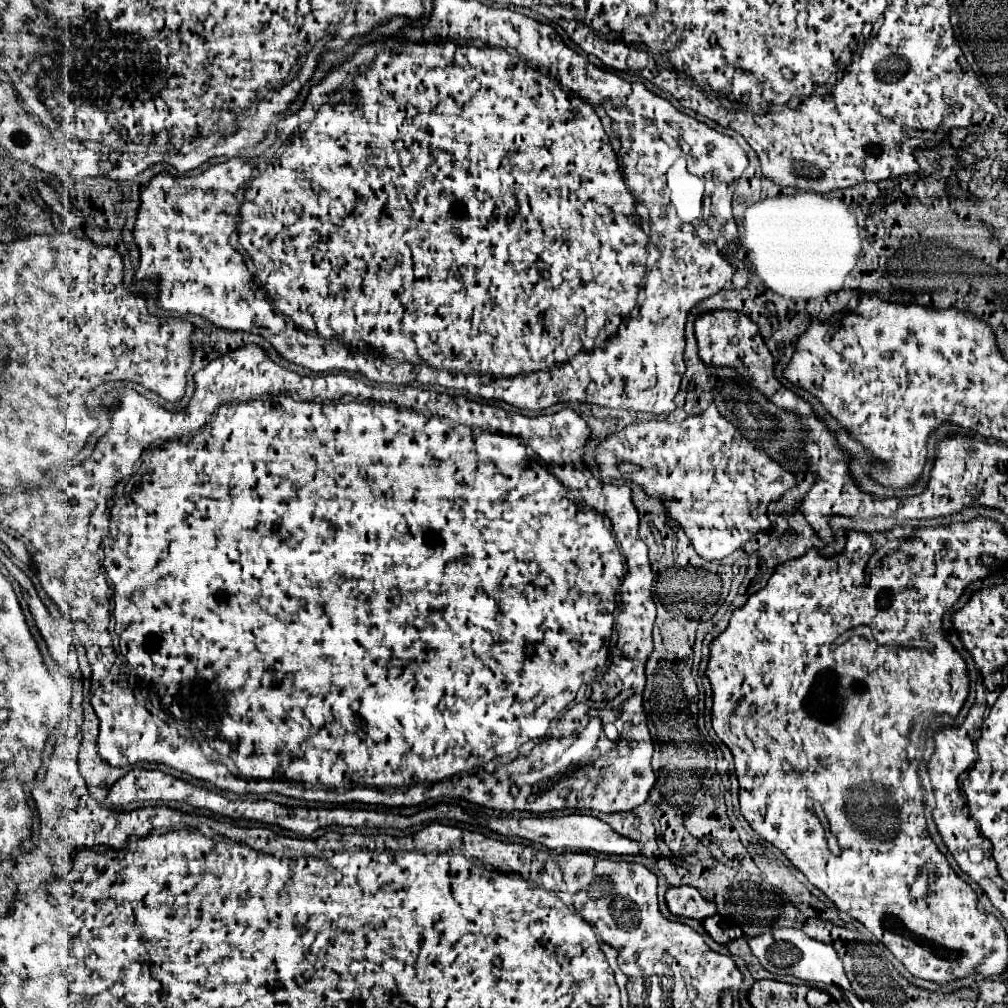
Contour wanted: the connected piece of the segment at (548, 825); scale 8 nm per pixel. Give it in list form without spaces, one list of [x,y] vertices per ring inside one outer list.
[[[570,814],[570,816],[554,816],[554,818],[538,818],[538,816],[530,816],[530,818],[522,818],[522,820],[514,820],[510,816],[488,816],[488,828],[502,834],[502,836],[518,836],[518,838],[528,838],[532,842],[538,842],[546,848],[566,848],[566,850],[596,850],[596,852],[606,852],[606,854],[616,854],[616,856],[632,856],[632,854],[640,854],[640,846],[630,840],[624,838],[620,834],[616,834],[606,822],[592,818],[592,816],[584,816],[584,814]]]

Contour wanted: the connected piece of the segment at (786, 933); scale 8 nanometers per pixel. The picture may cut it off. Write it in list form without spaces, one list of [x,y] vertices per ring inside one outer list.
[[[776,928],[770,932],[764,932],[756,938],[750,938],[750,950],[760,960],[760,964],[772,972],[772,974],[790,974],[806,982],[824,982],[824,984],[836,984],[842,990],[850,990],[850,982],[844,974],[842,960],[838,958],[836,950],[828,944],[822,944],[814,938],[808,938],[798,928]]]

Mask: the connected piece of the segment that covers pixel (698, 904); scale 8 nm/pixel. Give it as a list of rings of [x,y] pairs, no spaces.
[[[670,886],[666,892],[666,904],[674,916],[682,918],[704,920],[716,914],[716,904],[702,898],[692,886]]]

